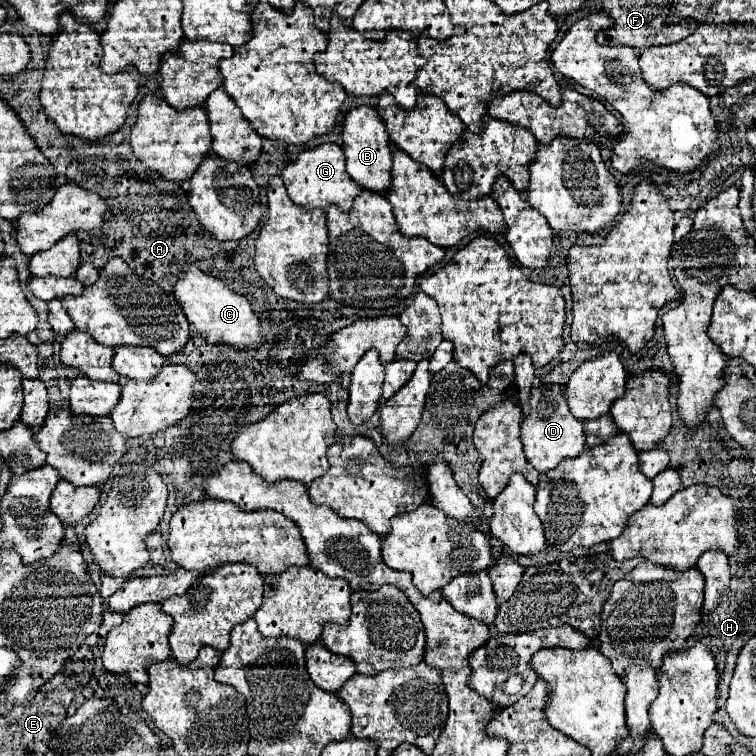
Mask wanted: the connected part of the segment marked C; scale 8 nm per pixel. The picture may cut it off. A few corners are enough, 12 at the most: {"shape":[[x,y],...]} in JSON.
{"shape":[[194,264],[174,286],[188,322],[212,344],[264,342],[242,294]]}

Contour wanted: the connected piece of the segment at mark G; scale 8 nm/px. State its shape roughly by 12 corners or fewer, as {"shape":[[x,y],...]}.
{"shape":[[336,144],[298,154],[282,170],[302,208],[350,212],[360,186]]}

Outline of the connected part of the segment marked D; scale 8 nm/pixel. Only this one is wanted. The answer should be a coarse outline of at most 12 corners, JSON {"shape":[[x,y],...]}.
{"shape":[[562,386],[530,392],[526,460],[548,472],[580,456],[586,436]]}

